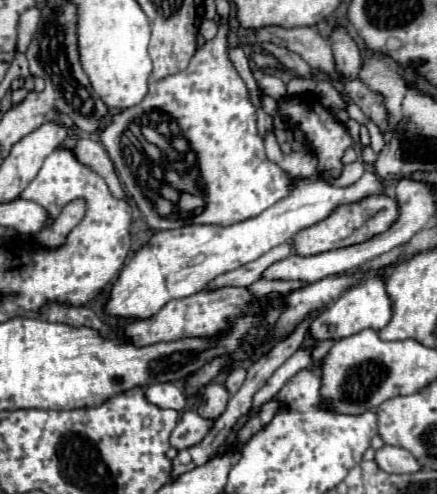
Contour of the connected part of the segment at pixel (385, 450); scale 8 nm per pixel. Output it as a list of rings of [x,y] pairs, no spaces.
[[[393,445],[381,447],[375,455],[375,461],[387,473],[403,475],[403,473],[421,471],[421,463],[417,463],[417,459],[413,459],[413,455],[409,455],[409,451],[401,449],[401,447],[393,447]]]

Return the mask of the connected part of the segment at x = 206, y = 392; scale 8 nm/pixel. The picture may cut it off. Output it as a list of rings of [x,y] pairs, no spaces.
[[[209,383],[209,385],[203,389],[203,401],[201,401],[197,413],[199,413],[201,417],[217,419],[217,417],[225,411],[227,401],[229,401],[229,391],[225,391],[225,385]]]

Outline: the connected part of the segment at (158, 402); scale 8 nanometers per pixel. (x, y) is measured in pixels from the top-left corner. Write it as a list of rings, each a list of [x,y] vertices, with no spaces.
[[[155,383],[145,389],[145,399],[161,409],[173,409],[183,411],[185,407],[185,395],[181,393],[181,387],[175,383]]]

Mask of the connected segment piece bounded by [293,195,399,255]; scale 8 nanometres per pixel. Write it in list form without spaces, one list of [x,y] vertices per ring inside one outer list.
[[[369,195],[369,197],[365,197],[357,203],[339,205],[323,221],[301,229],[295,235],[293,247],[295,247],[297,255],[317,255],[317,253],[325,253],[325,251],[331,251],[331,249],[363,243],[363,241],[371,239],[373,235],[387,231],[391,227],[391,223],[397,219],[397,213],[399,213],[399,209],[397,209],[395,199],[391,199],[387,195]]]

